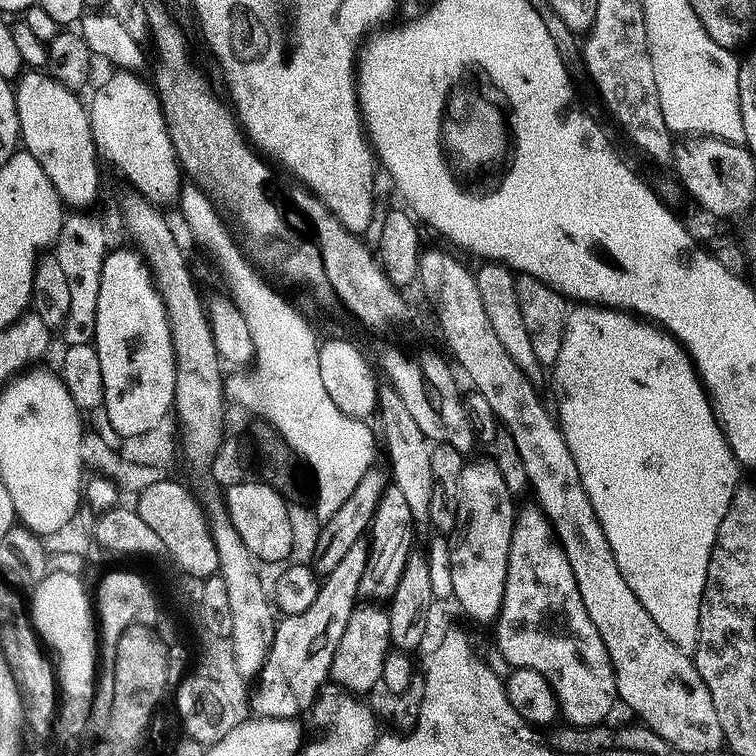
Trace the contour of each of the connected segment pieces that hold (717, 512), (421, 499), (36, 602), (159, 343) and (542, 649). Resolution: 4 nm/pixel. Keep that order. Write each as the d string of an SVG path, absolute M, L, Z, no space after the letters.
M576 306L568 313L566 338L562 342L562 358L558 358L554 375L556 375L556 392L560 395L558 423L560 429L564 431L566 446L570 446L570 454L574 454L574 462L578 466L582 486L586 494L590 494L594 514L598 514L598 522L602 522L602 530L614 550L618 570L622 570L630 590L634 590L642 606L646 606L650 618L658 622L662 634L666 634L666 638L670 638L670 642L674 642L680 648L695 649L700 637L700 611L704 601L712 551L722 522L736 496L736 489L742 483L742 477L740 477L742 465L736 461L736 455L733 454L732 447L724 436L724 429L712 410L710 393L705 388L699 372L696 371L688 349L675 336L668 335L667 331L635 315L599 306Z
M384 384L379 387L379 402L377 404L378 420L382 422L380 429L383 441L386 440L388 454L392 462L393 487L401 490L405 495L406 502L410 505L411 514L416 521L416 527L419 531L431 529L432 519L430 518L430 502L433 501L434 474L431 469L432 444L418 422L411 417L410 410L406 407L406 402L402 401L395 387Z
M49 571L48 577L40 583L30 596L30 619L38 633L39 639L56 651L60 659L60 684L69 701L86 699L91 701L96 694L96 678L98 675L98 624L94 619L94 604L90 592L84 589L85 581L81 577Z
M113 251L109 255L102 272L102 290L98 290L94 347L98 350L98 358L102 358L102 376L106 378L103 411L110 414L110 423L119 436L128 440L148 434L162 418L174 412L178 366L172 327L168 321L164 295L157 287L148 261L139 251Z
M531 506L519 513L516 518L516 529L512 539L512 550L510 552L510 570L508 571L508 582L506 584L506 598L500 611L500 618L495 625L496 644L500 647L500 652L504 655L504 660L513 669L525 668L526 670L538 670L550 682L550 686L556 691L556 697L560 703L560 711L563 719L574 728L599 728L605 723L604 720L612 711L618 708L618 691L616 686L616 671L612 665L610 654L606 650L606 642L602 640L602 634L598 632L598 626L594 626L594 618L590 618L590 610L586 610L586 602L582 600L582 590L578 588L578 578L574 576L574 570L570 564L570 558L566 556L564 545L560 543L556 532L552 529L552 522L548 515L538 506Z

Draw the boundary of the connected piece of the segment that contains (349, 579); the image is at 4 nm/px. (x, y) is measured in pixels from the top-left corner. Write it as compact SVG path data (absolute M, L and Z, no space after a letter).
M361 542L339 564L321 585L318 602L306 610L306 614L289 616L279 621L274 646L270 650L264 670L258 677L260 689L255 689L250 708L261 720L295 720L311 713L313 704L320 698L329 683L338 646L350 626L351 615L361 603L360 587L368 573L370 548Z

